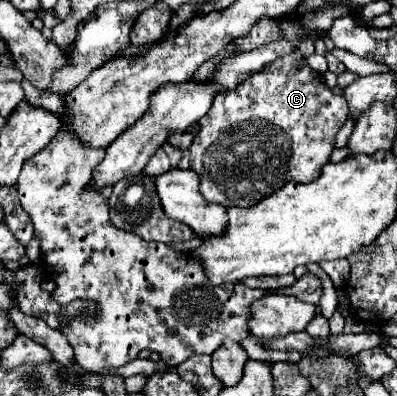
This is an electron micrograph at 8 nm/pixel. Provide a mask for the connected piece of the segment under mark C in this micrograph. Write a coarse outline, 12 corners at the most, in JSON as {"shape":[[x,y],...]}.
{"shape":[[300,51],[216,95],[200,193],[252,207],[310,183],[348,119]]}

